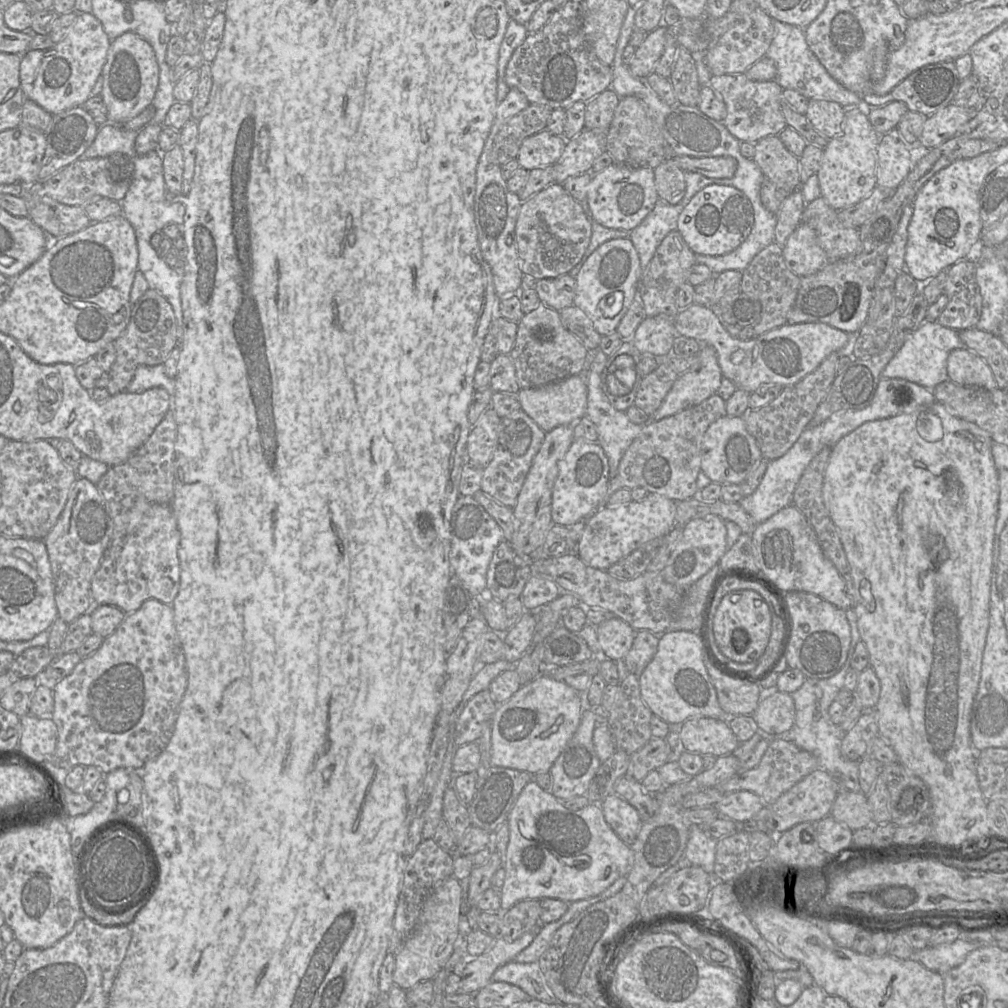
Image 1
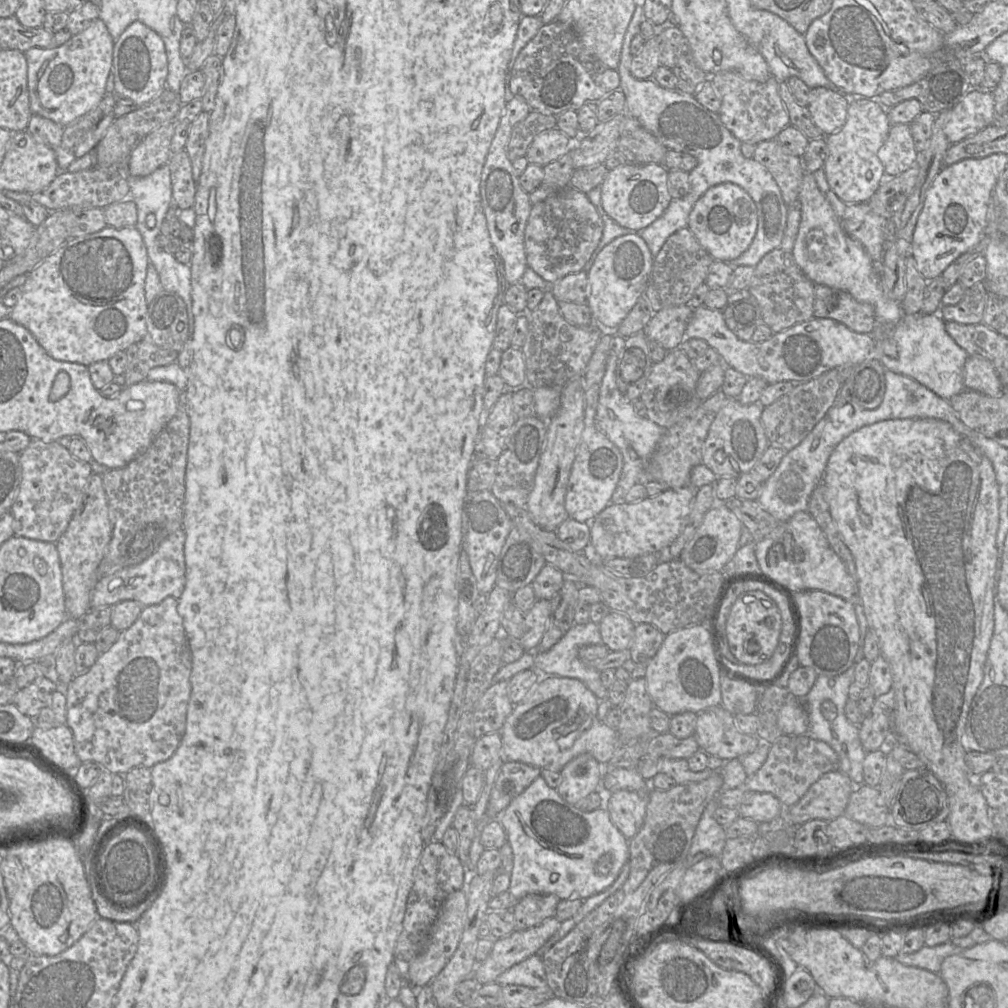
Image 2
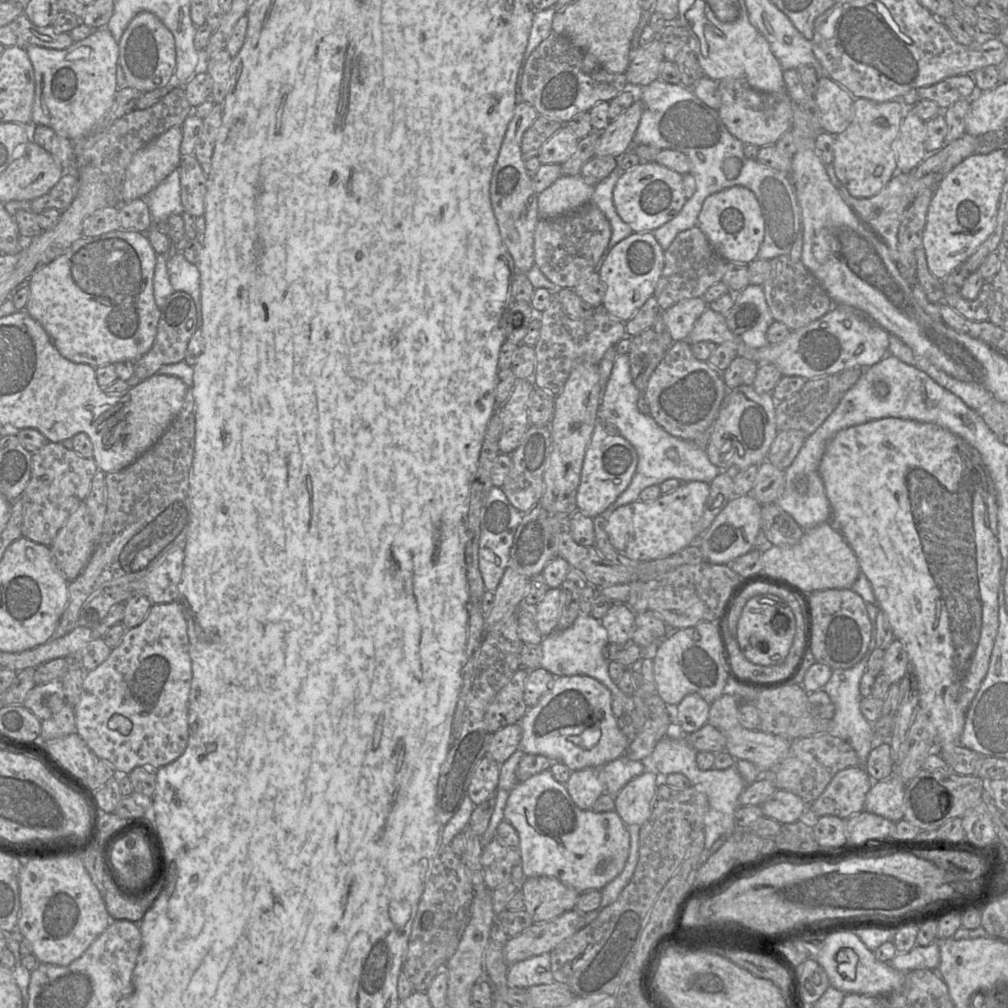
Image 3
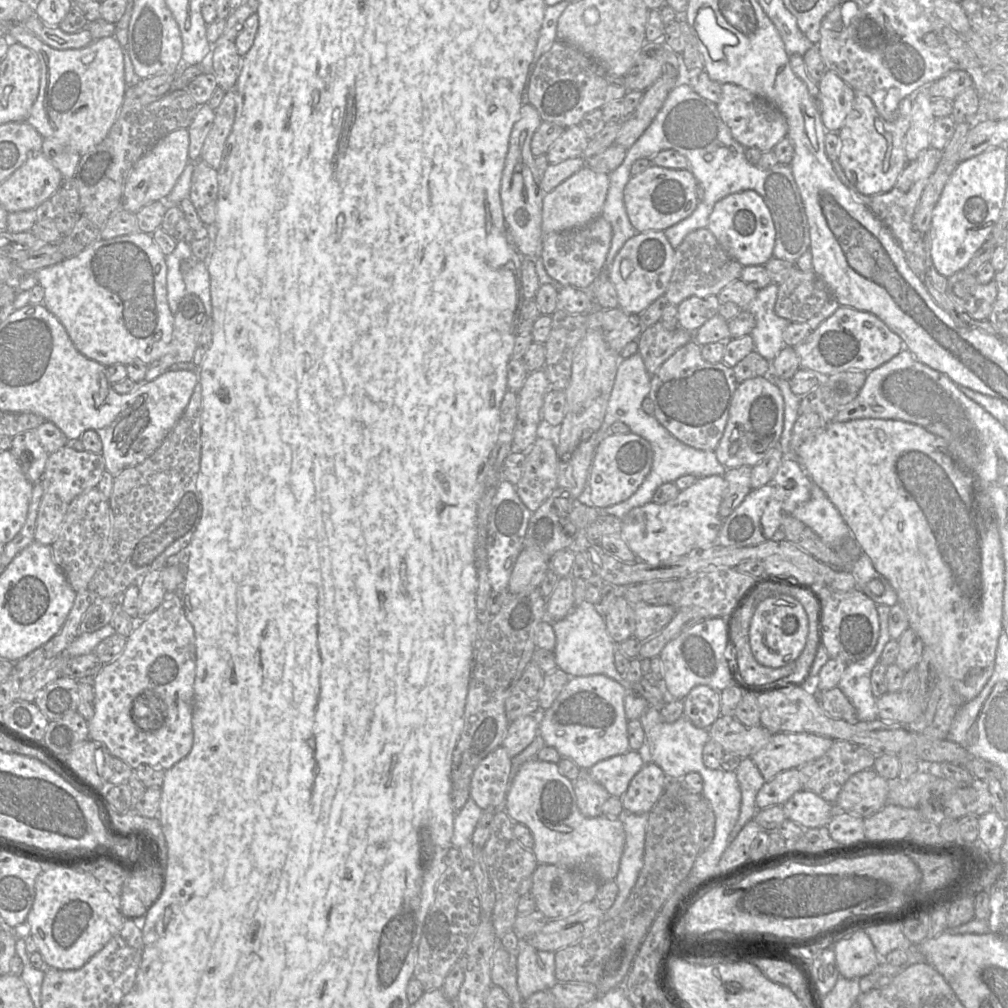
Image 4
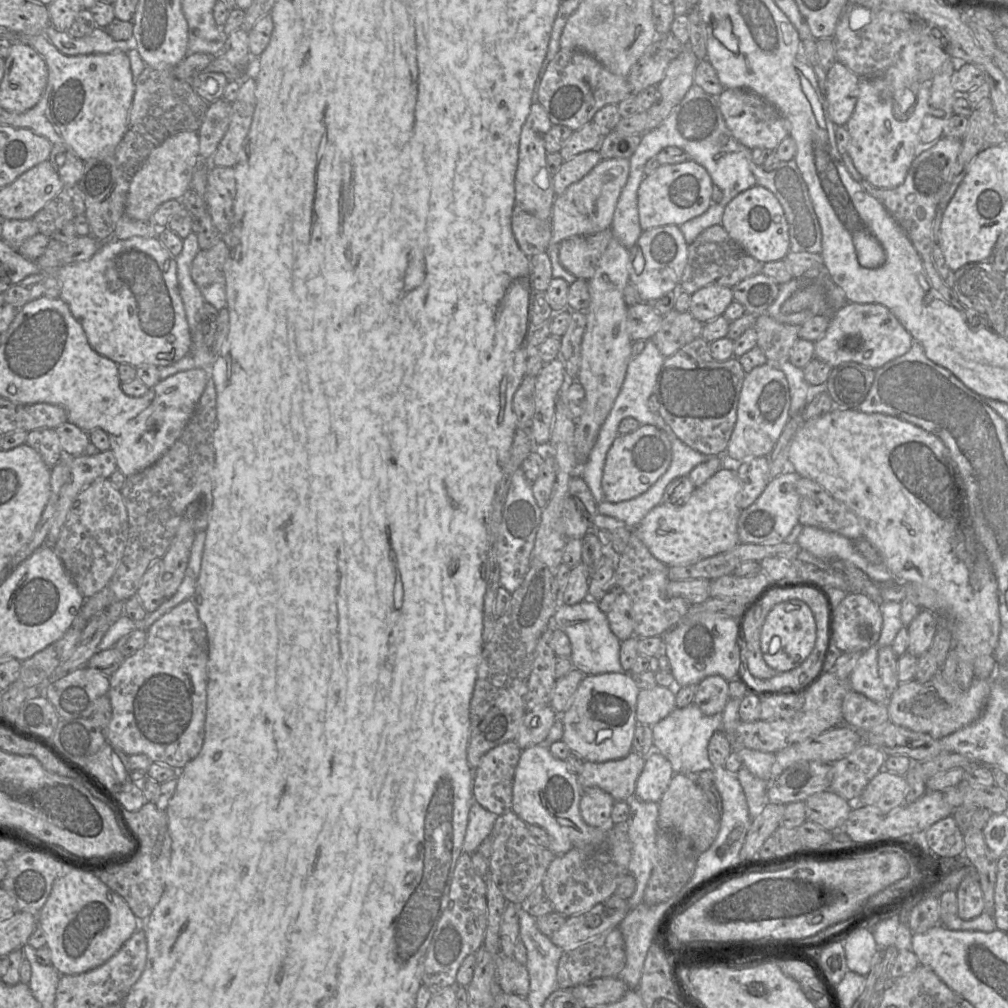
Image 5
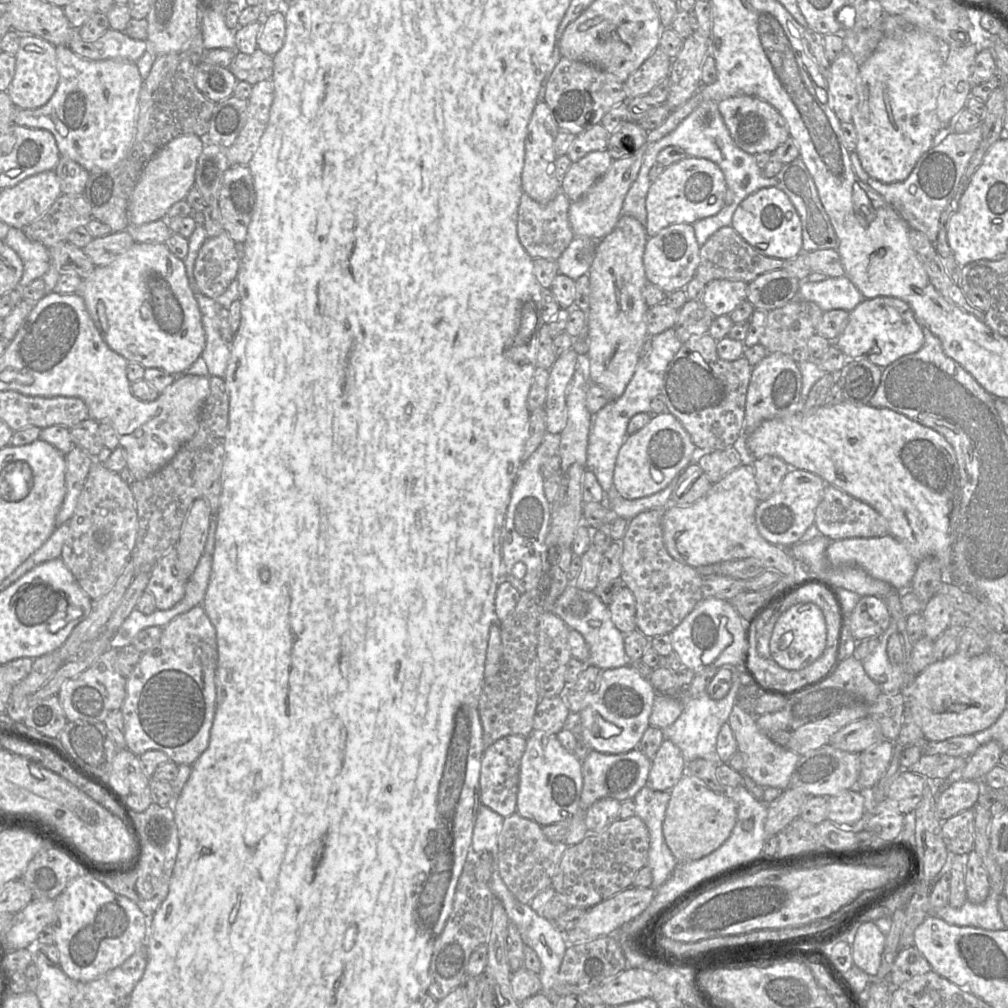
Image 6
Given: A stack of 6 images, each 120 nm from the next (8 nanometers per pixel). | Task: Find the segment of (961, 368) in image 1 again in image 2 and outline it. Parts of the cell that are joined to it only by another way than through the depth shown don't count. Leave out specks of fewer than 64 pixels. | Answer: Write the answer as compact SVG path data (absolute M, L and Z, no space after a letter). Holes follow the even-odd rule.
M968 355L964 365L965 388L991 397L1001 396L1004 388L994 365L979 355Z

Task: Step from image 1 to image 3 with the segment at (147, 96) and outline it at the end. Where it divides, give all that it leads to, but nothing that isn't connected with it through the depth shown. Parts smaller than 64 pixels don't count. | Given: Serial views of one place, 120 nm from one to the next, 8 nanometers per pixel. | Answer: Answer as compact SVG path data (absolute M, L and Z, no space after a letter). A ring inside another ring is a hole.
M138 13L130 21L119 41L119 65L128 87L150 92L165 86L176 69L175 39L172 32L153 13Z

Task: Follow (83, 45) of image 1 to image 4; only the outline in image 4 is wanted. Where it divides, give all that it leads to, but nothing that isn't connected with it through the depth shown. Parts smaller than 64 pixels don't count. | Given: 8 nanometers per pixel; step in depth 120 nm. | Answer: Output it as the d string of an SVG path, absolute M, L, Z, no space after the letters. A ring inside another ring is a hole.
M14 24L7 36L34 51L41 64L39 94L26 122L43 138L67 144L80 155L101 143L117 118L127 89L123 47L119 41L108 36L93 40L83 48L59 50L44 43L22 24Z

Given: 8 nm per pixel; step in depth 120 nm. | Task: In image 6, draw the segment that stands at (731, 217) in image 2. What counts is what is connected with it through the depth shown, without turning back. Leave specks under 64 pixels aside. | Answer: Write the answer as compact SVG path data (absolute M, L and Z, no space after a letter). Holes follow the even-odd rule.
M770 186L747 196L736 208L731 226L751 246L764 255L787 260L802 252L802 226L800 218L780 189Z

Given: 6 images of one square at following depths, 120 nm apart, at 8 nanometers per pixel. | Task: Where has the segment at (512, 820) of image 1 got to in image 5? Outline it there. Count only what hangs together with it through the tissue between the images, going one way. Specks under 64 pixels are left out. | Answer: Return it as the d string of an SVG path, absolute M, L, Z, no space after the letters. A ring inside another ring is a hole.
M534 745L524 749L514 774L512 791L512 811L528 825L537 825L547 831L550 837L548 849L556 856L565 854L576 847L601 846L607 837L609 826L594 827L588 825L580 813L580 799L583 788L578 780L578 775L571 772L565 760L554 757L549 747Z

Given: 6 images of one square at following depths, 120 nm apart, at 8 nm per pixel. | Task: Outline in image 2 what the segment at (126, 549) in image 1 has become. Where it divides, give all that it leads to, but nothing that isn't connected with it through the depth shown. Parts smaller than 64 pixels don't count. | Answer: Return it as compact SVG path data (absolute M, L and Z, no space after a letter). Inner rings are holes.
M179 529L169 535L157 551L144 562L99 577L91 596L91 609L112 607L125 600L135 600L143 607L158 604L167 597L178 600L185 585L185 539L184 530Z

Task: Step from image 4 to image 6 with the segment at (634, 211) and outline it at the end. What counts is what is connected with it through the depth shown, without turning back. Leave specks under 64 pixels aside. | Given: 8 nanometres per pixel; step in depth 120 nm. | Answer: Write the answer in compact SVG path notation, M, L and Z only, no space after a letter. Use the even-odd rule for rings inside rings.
M687 156L667 166L650 184L646 196L646 233L656 235L663 228L672 225L694 222L717 214L724 205L727 185L723 172L711 160Z

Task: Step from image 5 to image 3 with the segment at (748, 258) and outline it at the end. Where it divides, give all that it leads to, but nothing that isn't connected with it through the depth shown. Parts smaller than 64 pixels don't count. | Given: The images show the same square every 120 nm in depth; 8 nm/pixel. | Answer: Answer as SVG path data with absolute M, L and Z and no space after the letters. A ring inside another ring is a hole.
M698 226L680 232L664 253L664 267L661 277L658 280L653 296L663 311L671 308L681 300L701 297L712 285L721 282L727 269L727 260L722 258L719 253L709 243L705 234Z

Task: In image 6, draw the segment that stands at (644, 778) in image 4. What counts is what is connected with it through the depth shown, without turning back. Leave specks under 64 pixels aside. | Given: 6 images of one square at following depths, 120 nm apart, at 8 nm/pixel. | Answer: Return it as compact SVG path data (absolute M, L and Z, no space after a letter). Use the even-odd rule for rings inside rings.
M665 739L651 761L646 786L655 791L670 791L686 773L686 765L680 749Z

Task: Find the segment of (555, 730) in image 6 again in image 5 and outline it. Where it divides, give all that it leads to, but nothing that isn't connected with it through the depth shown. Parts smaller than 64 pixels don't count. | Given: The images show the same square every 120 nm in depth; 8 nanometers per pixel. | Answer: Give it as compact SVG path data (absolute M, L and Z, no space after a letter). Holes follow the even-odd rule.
M550 705L528 711L520 725L515 742L522 750L540 744L548 736L558 716Z

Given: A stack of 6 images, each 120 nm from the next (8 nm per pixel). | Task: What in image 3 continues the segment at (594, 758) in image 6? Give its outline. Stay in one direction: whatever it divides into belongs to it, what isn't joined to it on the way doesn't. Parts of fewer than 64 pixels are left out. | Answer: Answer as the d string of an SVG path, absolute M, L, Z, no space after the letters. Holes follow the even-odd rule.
M625 755L608 762L599 768L600 779L605 785L605 792L615 797L633 778L644 772L644 765L639 760L631 760Z

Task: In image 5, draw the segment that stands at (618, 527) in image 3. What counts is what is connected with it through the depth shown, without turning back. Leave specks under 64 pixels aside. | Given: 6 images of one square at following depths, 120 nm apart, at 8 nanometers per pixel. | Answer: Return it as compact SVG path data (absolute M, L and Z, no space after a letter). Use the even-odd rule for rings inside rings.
M720 469L704 484L695 488L683 504L660 503L652 508L632 530L650 553L668 567L689 565L702 559L728 551L740 543L737 522L741 510L736 501L740 482L736 471Z

